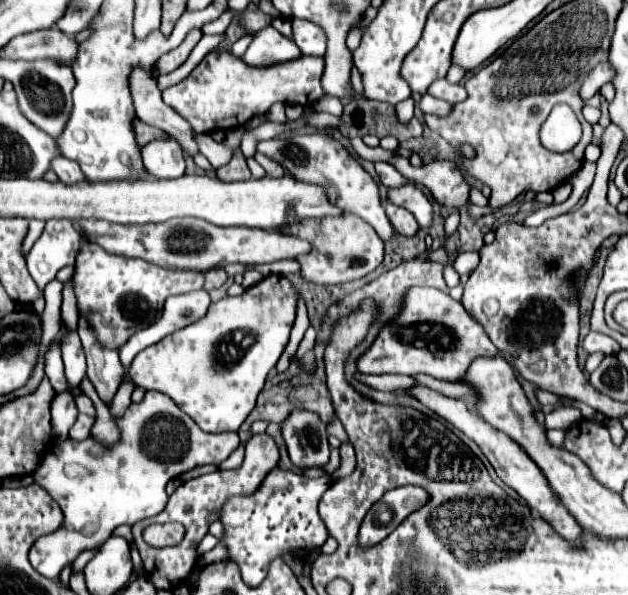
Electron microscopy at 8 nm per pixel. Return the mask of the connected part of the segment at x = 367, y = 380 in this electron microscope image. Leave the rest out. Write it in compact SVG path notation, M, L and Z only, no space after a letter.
M355 373L355 379L361 381L363 385L369 385L369 387L381 389L381 391L407 389L407 387L417 385L417 381L413 381L409 375L363 375L363 373Z

